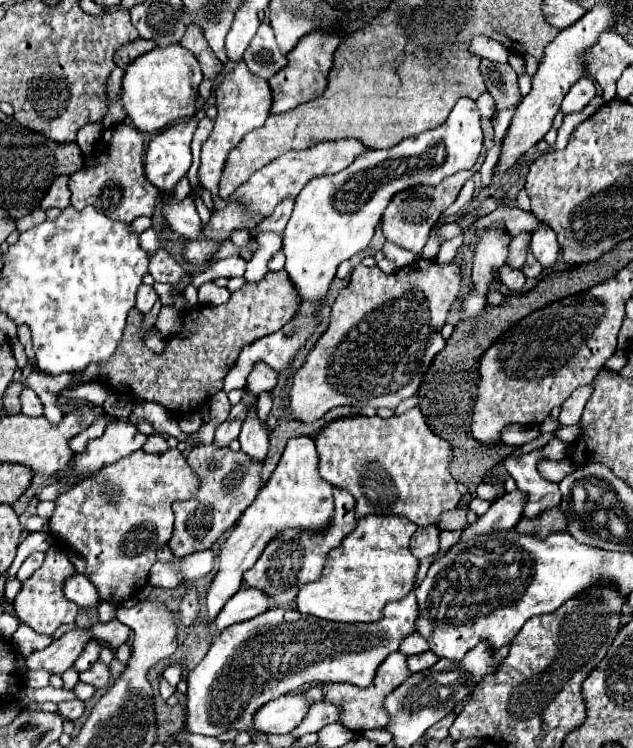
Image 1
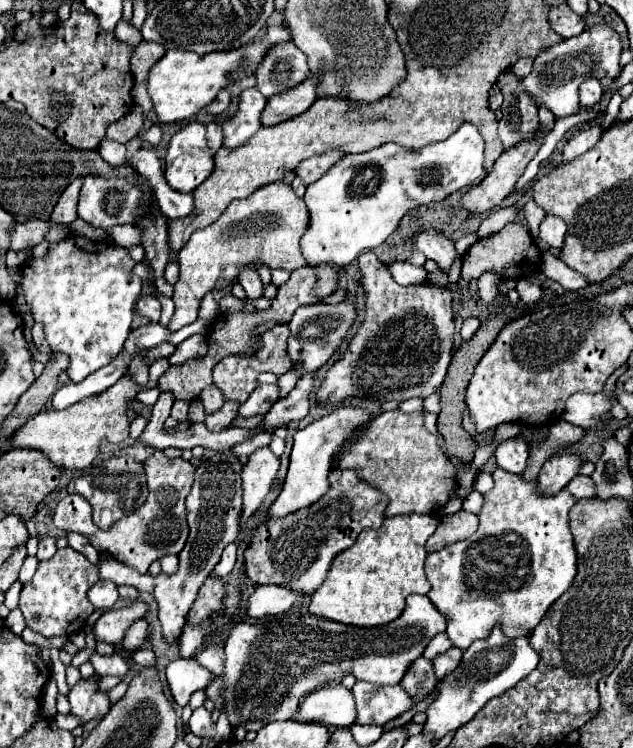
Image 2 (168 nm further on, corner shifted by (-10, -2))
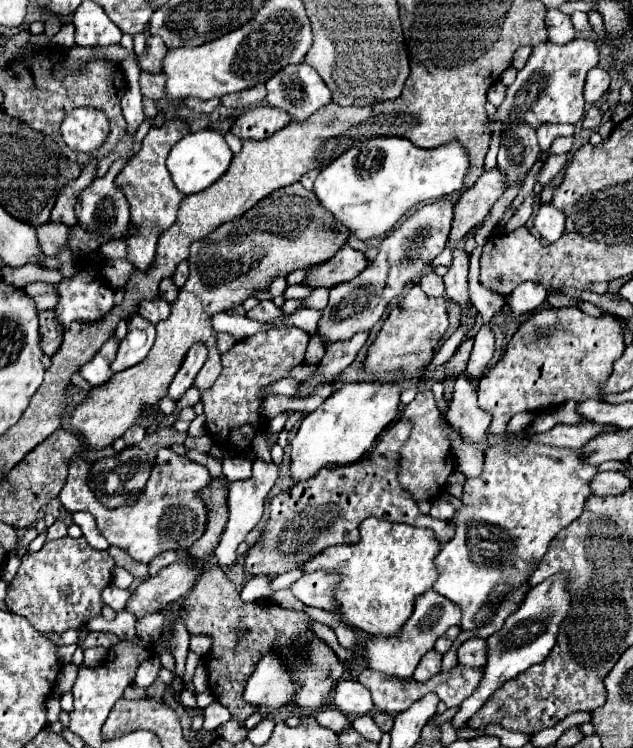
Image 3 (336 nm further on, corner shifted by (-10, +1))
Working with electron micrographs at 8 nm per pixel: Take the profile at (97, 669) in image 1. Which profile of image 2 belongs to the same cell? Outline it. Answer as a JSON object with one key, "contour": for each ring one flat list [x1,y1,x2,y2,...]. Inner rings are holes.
{"contour":[[58,713,58,715,54,717,54,721,58,723,58,727,70,729,70,731,82,723,82,719,80,719,80,717,76,717,76,715,72,715,72,713,68,713,68,715,62,715,62,713]]}

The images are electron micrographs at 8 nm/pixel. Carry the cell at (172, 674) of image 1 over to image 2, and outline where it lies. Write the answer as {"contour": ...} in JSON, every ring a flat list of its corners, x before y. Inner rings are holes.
{"contour":[[216,643,212,647,206,647,204,651,198,651,194,655,194,661,202,667,206,667,208,671,212,671,214,675,222,673,222,663,224,663,224,645]]}

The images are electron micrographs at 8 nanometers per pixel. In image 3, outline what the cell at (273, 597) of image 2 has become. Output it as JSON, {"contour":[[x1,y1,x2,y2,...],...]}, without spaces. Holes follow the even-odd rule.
{"contour":[[310,572,304,574,290,590,292,594,302,600,306,606,314,606,314,608,322,608,328,612,340,612,340,602,336,602,334,598,334,588,340,582,340,574,338,572]]}

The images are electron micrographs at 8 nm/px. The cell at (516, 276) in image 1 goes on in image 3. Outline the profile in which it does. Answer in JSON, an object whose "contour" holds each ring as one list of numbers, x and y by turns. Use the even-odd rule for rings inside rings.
{"contour":[[522,282,522,284,518,284,512,290,512,294,508,294,508,298,506,298,512,318,518,320,518,318,524,318,530,312,538,310,544,304,546,294,548,292,536,282]]}

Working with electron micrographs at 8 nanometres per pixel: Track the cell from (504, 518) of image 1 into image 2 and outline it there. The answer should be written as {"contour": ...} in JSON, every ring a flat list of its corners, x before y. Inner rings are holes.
{"contour":[[554,455,550,457,538,475,536,491,542,495,552,495,562,491,574,475,578,475,582,459,578,455]]}

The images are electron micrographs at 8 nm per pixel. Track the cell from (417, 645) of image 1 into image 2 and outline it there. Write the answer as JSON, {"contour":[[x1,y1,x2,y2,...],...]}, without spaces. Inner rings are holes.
{"contour":[[438,633,438,635,432,639,432,643,428,643,428,647,424,649,422,657,426,657,426,659,434,659,436,655,448,651,450,647,452,647,452,645,448,643,448,637,446,637,444,633]]}

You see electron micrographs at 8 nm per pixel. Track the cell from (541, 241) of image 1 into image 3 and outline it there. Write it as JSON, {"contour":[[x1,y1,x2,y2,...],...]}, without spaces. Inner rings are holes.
{"contour":[[542,204,534,216,534,228,546,242,556,242,564,232,564,214,552,204]]}

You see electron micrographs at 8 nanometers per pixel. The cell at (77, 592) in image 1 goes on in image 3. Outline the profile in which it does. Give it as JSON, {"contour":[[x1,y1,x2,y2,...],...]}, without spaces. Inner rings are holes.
{"contour":[[110,584,108,588,104,588,104,592,102,592,104,602,106,602,110,608,114,608,116,612,120,612,120,610,126,608,130,596,132,596,130,590,120,590,120,588,116,588,114,584]]}

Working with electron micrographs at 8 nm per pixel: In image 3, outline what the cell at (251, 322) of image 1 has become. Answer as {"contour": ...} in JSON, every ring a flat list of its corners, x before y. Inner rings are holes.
{"contour":[[344,246,340,252,334,254,324,264,312,266,308,272,308,286,324,286,324,288,334,288,340,282,348,282,356,278,364,268,368,266,368,258,350,246]]}

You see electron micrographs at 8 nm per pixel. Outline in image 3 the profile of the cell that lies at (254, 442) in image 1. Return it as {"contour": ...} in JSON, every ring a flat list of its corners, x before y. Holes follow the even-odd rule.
{"contour":[[254,460,252,478,238,480,238,482,230,482,230,490,228,490,228,512,230,512,230,518,228,518,228,524,226,524,226,528,222,532,220,544,214,550,214,556,216,556,218,566,224,568,224,566,232,566,236,562,236,558,238,558,236,548,246,540,248,532,254,530,256,524,260,522,260,518,264,514,266,496,272,490,276,478,278,478,278,466,274,462,272,464,266,464,262,460]]}

